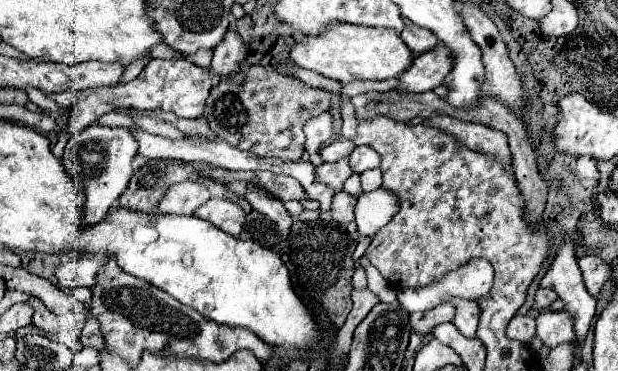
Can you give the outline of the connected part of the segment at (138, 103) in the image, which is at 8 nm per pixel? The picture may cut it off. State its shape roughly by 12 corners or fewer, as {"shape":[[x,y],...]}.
{"shape":[[151,59],[129,83],[75,93],[67,135],[115,109],[203,115],[209,73]]}

